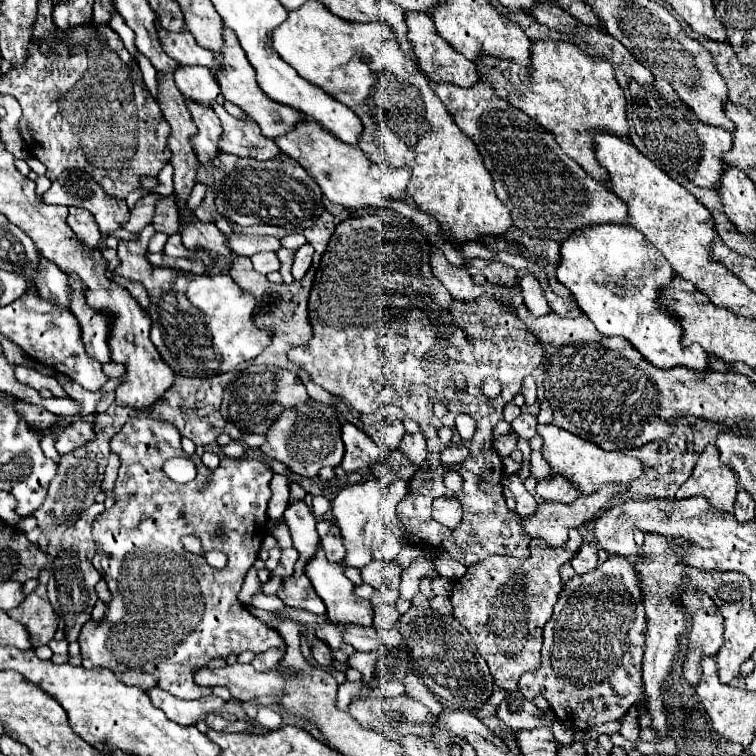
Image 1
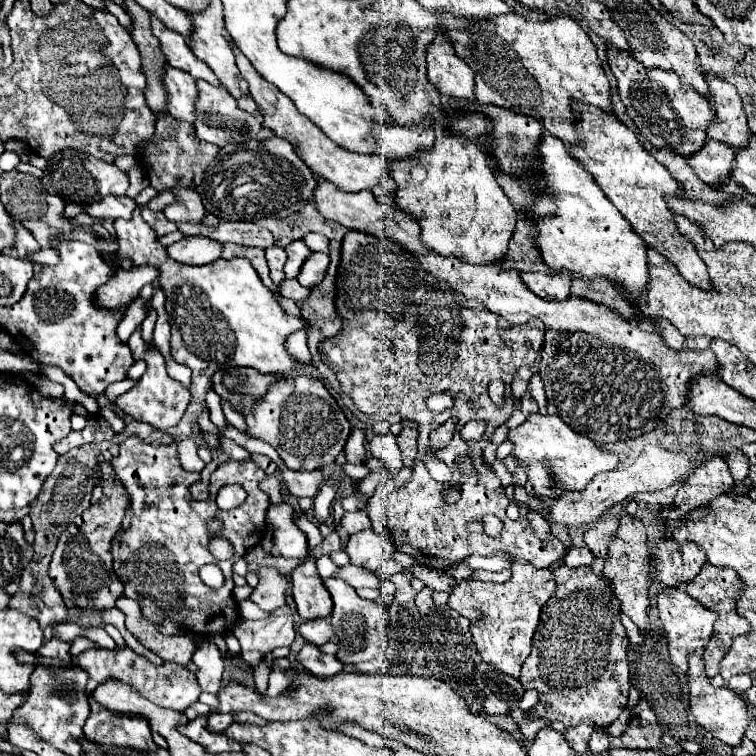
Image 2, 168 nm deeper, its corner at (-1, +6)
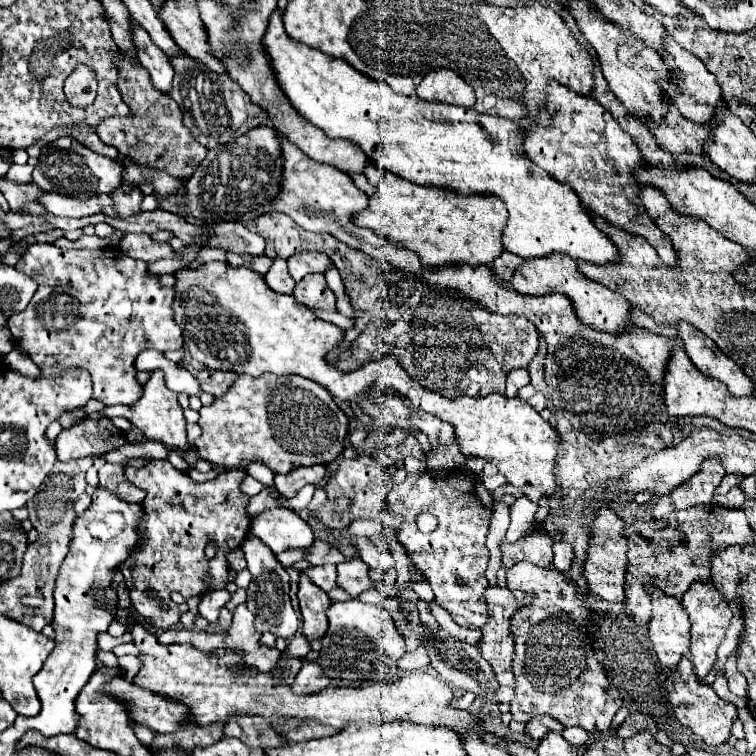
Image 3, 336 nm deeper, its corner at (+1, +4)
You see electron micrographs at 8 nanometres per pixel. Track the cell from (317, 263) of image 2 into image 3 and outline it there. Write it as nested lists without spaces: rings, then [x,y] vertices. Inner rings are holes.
[[[308,274],[302,278],[294,288],[294,298],[298,304],[314,310],[326,310],[336,312],[336,296],[328,288],[326,278],[322,274]]]

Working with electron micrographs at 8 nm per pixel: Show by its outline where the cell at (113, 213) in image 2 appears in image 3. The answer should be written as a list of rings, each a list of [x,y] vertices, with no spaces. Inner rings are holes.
[[[44,192],[38,198],[38,204],[54,216],[68,216],[68,214],[92,216],[96,212],[102,212],[106,206],[110,206],[110,202],[112,200],[108,194],[98,194],[90,200],[76,200],[72,196],[60,196],[56,192]]]

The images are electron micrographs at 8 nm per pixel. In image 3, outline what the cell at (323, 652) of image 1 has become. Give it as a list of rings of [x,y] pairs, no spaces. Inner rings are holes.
[[[302,662],[302,670],[294,678],[292,692],[298,696],[308,696],[308,694],[320,692],[328,684],[330,680],[326,678],[326,674],[322,674],[320,666],[314,666],[314,662]]]

